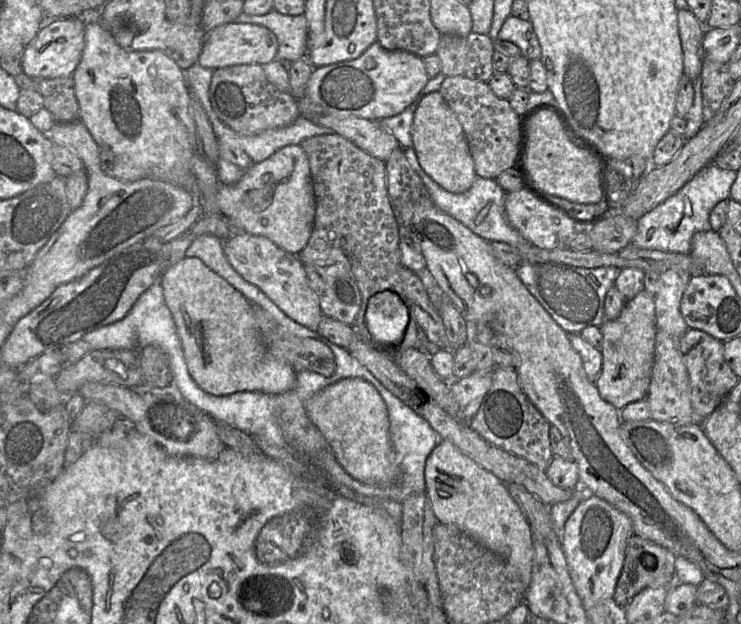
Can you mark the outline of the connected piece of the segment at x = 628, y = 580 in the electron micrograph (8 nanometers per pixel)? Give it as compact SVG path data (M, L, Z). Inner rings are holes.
M633 535L626 549L624 565L614 594L614 602L618 608L626 608L634 597L646 588L659 588L675 584L675 559L676 556L666 548L641 536Z

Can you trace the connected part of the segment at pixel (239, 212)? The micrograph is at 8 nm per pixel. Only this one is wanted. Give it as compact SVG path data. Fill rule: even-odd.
M301 145L285 146L269 158L253 163L235 184L221 184L218 206L237 231L266 237L281 249L297 255L309 240L315 216L310 164Z

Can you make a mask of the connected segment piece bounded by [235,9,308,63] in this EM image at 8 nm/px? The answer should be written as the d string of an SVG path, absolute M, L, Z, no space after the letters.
M275 9L264 15L249 15L242 12L235 22L256 24L272 31L278 41L276 60L285 59L292 63L307 57L307 19L304 14L285 15Z

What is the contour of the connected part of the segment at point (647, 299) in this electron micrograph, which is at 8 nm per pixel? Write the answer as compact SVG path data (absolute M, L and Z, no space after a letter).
M642 290L626 301L617 319L605 320L600 329L603 363L595 386L601 398L620 411L629 403L646 399L649 391L656 338L654 298Z

